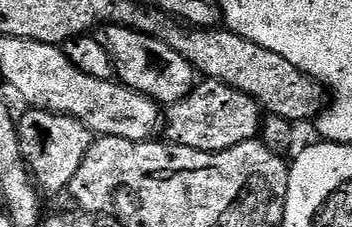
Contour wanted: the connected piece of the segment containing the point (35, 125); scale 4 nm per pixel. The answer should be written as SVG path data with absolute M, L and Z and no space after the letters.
M27 109L24 112L24 115L20 114L17 119L19 145L21 157L27 162L32 180L44 196L59 195L62 191L64 194L70 188L77 169L81 169L85 153L89 153L93 133L81 121L68 115L34 109Z

